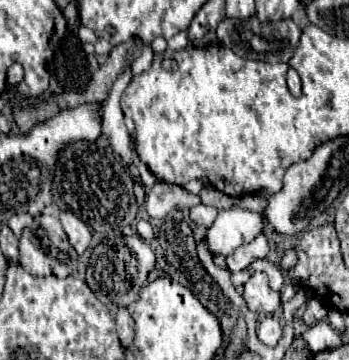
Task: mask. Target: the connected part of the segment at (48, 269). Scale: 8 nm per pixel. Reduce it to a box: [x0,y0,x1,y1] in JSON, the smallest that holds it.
[20,215,78,277]

